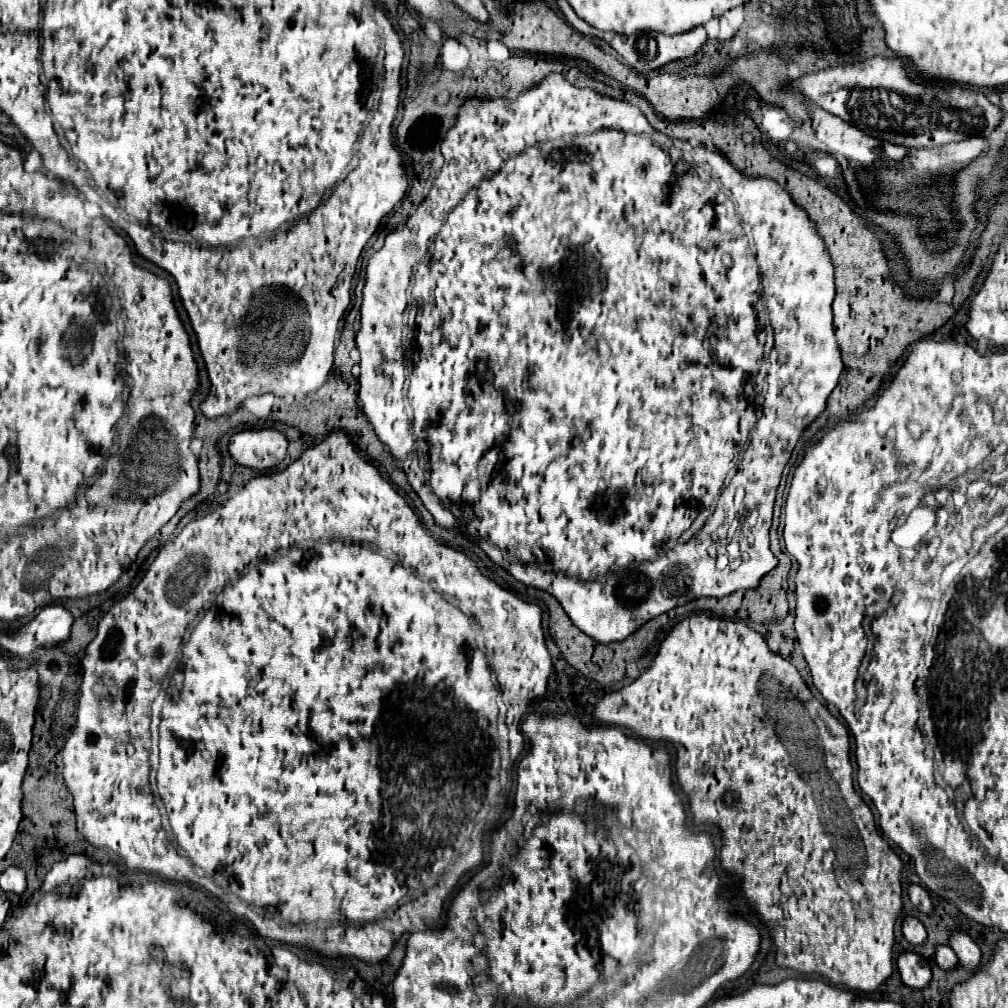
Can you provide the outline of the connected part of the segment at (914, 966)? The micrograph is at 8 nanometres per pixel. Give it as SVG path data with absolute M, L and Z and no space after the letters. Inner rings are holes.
M903 953L897 959L897 969L901 973L901 981L911 989L925 989L933 979L929 963L917 953Z

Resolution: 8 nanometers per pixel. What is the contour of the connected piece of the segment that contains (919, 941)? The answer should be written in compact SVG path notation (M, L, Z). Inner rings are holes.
M905 917L905 921L903 921L903 935L913 945L923 945L925 939L927 939L927 931L925 931L923 923L919 919L915 919L915 917Z

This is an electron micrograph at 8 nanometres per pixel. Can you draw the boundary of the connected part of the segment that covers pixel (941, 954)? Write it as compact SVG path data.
M939 945L939 947L937 947L937 951L935 951L935 961L937 961L937 965L939 965L941 969L945 969L945 971L953 971L953 969L957 967L957 963L959 963L957 955L953 953L953 949L951 949L949 945Z

